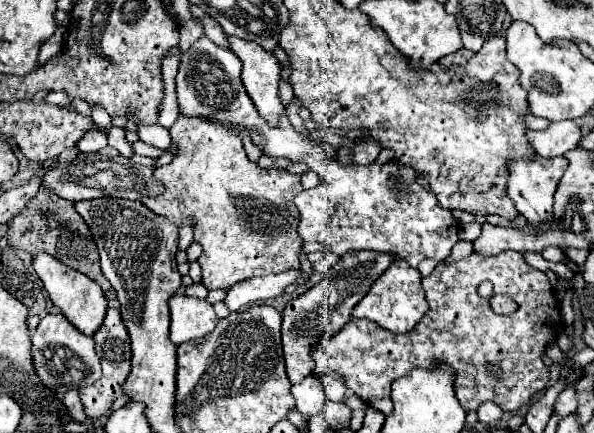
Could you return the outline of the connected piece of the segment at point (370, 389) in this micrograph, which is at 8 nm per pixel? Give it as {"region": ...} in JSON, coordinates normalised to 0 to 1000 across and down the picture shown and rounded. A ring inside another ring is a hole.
{"region":[[[845,580],[838,589],[805,589],[795,584],[764,607],[741,607],[721,640],[710,640],[710,663],[717,695],[724,704],[714,737],[680,774],[660,774],[650,760],[630,751],[620,737],[593,737],[566,774],[549,774],[522,815],[529,829],[529,861],[545,866],[549,852],[576,861],[582,894],[593,898],[613,931],[657,958],[657,889],[663,875],[684,866],[697,848],[724,848],[731,834],[751,834],[768,857],[768,917],[781,949],[801,949],[808,931],[832,926],[855,954],[872,954],[879,931],[892,931],[902,908],[912,908],[926,880],[923,848],[912,838],[912,815],[919,801],[939,783],[946,764],[946,727],[916,626],[892,617],[882,594],[869,580]],[[811,649],[832,654],[832,681],[855,681],[872,700],[872,714],[859,727],[838,727],[825,709],[825,691],[805,681],[805,658]]]}

